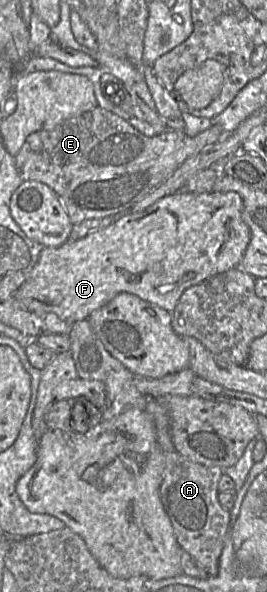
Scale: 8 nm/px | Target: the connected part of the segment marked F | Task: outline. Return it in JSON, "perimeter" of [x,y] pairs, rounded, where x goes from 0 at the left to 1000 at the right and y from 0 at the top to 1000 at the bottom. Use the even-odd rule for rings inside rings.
{"perimeter":[[[682,321],[622,331],[558,348],[539,356],[464,365],[438,372],[423,380],[341,392],[303,404],[285,407],[255,405],[228,416],[206,419],[161,417],[142,441],[124,444],[97,458],[97,470],[60,495],[60,505],[94,522],[135,532],[165,527],[199,527],[255,546],[326,539],[348,525],[408,512],[453,493],[502,497],[551,510],[644,527],[697,488],[899,448],[940,405],[936,387],[910,372],[906,358],[910,338],[884,324],[715,326]]]}

